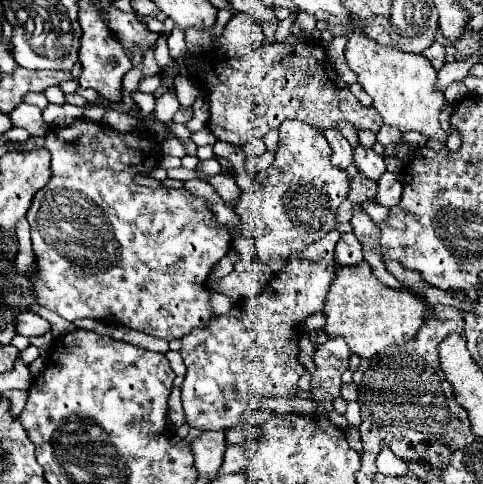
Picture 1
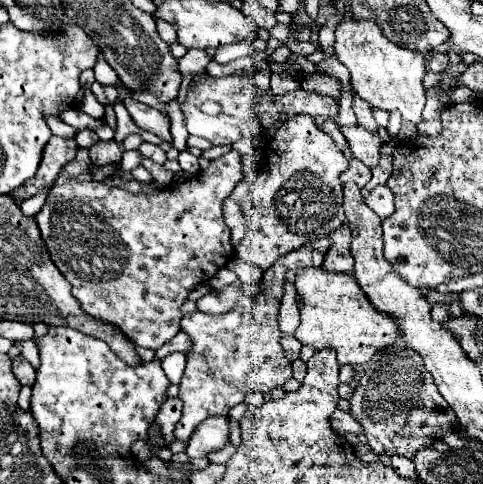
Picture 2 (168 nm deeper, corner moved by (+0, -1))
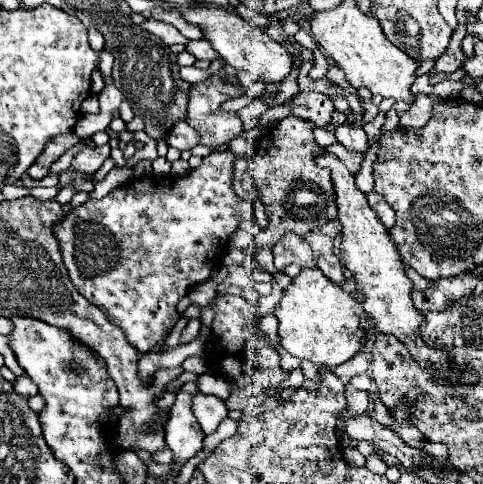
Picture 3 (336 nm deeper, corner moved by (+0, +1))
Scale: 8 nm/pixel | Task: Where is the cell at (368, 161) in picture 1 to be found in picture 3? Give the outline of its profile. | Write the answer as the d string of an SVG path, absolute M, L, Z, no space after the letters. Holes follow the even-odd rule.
M342 124L342 126L336 126L334 134L336 134L336 140L338 140L342 146L346 146L348 150L362 152L362 154L368 150L368 134L364 132L362 126Z

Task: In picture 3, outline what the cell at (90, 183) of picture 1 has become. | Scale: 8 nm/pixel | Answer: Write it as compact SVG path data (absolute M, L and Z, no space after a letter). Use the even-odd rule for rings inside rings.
M220 150L202 160L202 164L190 170L186 176L152 176L142 180L132 180L122 188L114 188L100 200L86 200L54 222L52 232L62 252L64 266L70 274L76 290L120 326L140 352L150 352L178 322L176 304L188 292L190 286L206 282L214 270L220 268L220 260L228 250L228 238L242 224L244 212L252 212L252 204L238 198L232 190L232 162L234 154L230 150ZM216 180L216 182L214 182ZM224 180L224 186L222 182ZM192 190L192 192L190 192ZM200 190L210 190L210 206L206 194Z

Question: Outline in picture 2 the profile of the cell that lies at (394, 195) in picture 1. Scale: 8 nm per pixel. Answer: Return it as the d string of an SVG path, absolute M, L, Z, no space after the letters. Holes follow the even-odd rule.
M378 186L374 188L368 198L366 198L366 206L376 212L382 220L388 218L392 212L394 212L394 198L392 198L392 192L388 186Z

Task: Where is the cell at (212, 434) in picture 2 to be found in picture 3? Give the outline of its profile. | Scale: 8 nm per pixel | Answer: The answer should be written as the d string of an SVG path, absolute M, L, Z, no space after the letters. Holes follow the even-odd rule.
M202 392L196 394L196 400L192 404L194 414L198 418L198 424L202 426L204 434L210 436L212 432L216 432L218 424L228 416L228 410L224 406L224 402L216 396L206 396Z

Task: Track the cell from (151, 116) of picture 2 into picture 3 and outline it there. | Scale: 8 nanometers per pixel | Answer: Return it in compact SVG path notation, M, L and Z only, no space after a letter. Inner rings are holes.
M180 120L166 132L164 140L168 142L168 146L174 146L178 150L190 150L198 144L198 134L184 120Z

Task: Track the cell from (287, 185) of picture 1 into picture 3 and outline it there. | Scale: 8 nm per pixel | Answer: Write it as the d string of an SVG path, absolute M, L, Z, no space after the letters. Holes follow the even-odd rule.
M292 114L260 138L256 156L252 158L252 174L260 200L266 206L268 228L256 234L252 242L256 250L274 246L286 232L304 234L304 220L308 218L318 218L318 226L338 218L330 170L316 164L322 154L324 148L314 138L314 124Z

